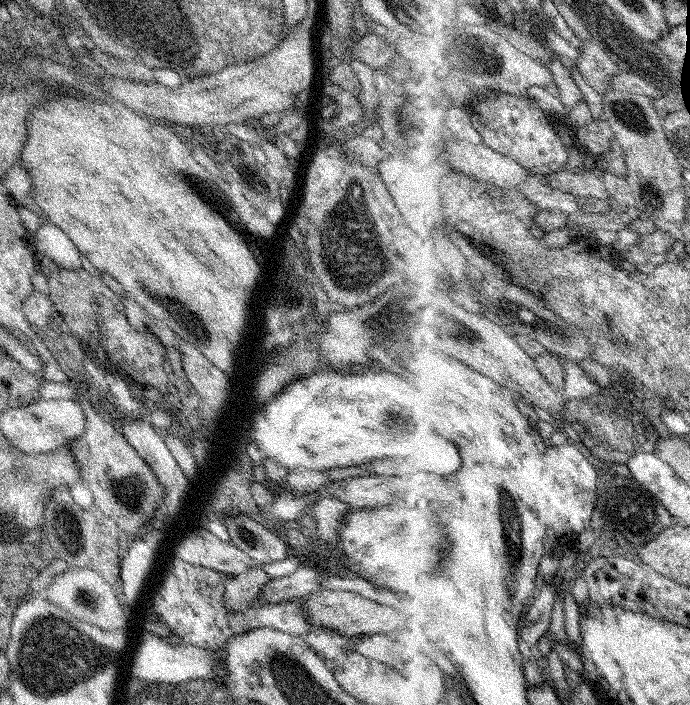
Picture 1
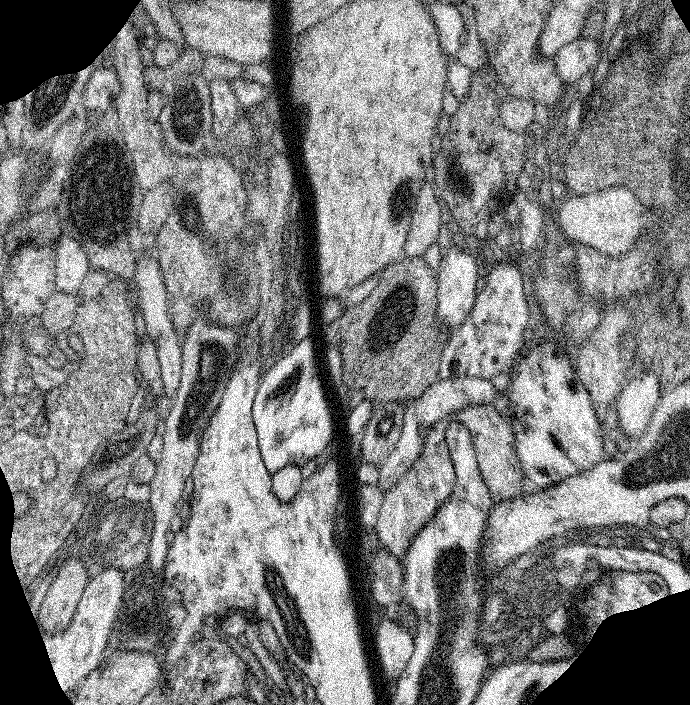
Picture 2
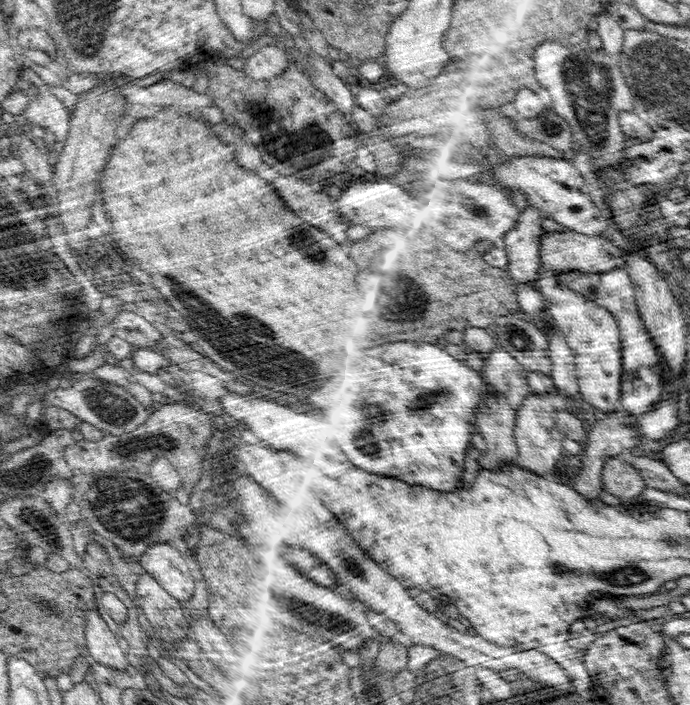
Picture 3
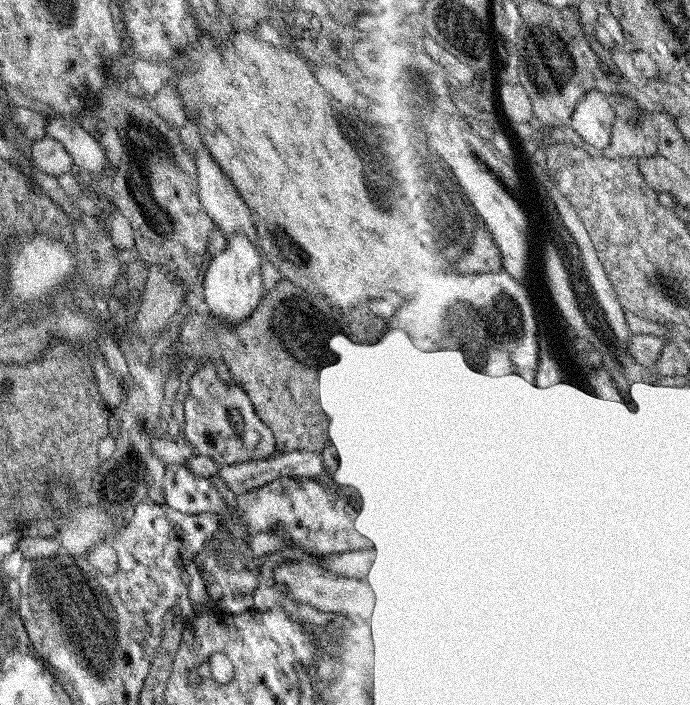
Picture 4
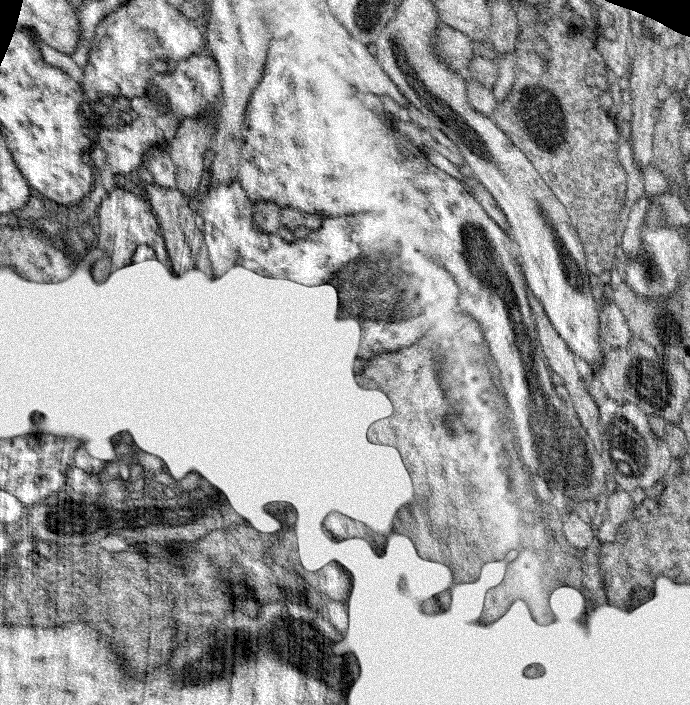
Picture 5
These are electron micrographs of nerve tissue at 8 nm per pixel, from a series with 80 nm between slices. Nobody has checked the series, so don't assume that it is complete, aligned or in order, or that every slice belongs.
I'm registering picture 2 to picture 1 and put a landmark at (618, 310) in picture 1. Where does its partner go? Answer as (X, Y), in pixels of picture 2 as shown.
(80, 452)

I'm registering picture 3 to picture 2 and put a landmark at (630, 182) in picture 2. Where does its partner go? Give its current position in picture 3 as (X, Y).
(391, 14)

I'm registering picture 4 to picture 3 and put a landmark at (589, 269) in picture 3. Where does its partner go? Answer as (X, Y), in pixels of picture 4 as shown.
(270, 517)

